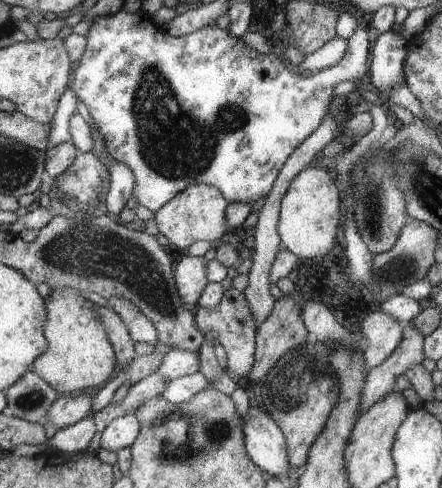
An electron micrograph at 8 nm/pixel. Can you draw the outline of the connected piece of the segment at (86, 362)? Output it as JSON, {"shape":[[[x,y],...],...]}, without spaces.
{"shape":[[[71,287],[53,289],[45,300],[48,312],[45,326],[48,349],[31,365],[30,370],[39,374],[63,395],[99,388],[108,382],[118,360],[106,326],[98,313],[98,305]]]}

